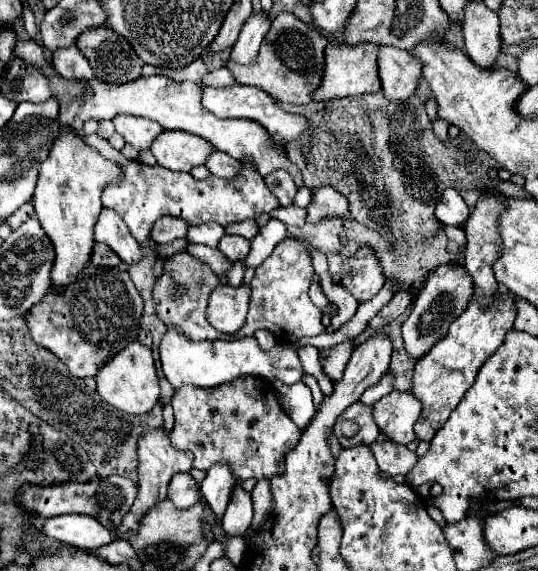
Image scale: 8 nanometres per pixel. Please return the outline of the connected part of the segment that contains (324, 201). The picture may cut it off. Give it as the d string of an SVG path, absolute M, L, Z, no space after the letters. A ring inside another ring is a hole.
M325 185L325 187L311 189L311 191L313 191L313 199L307 207L307 223L315 223L327 215L349 217L347 199L341 197L341 193L337 193L333 187Z

